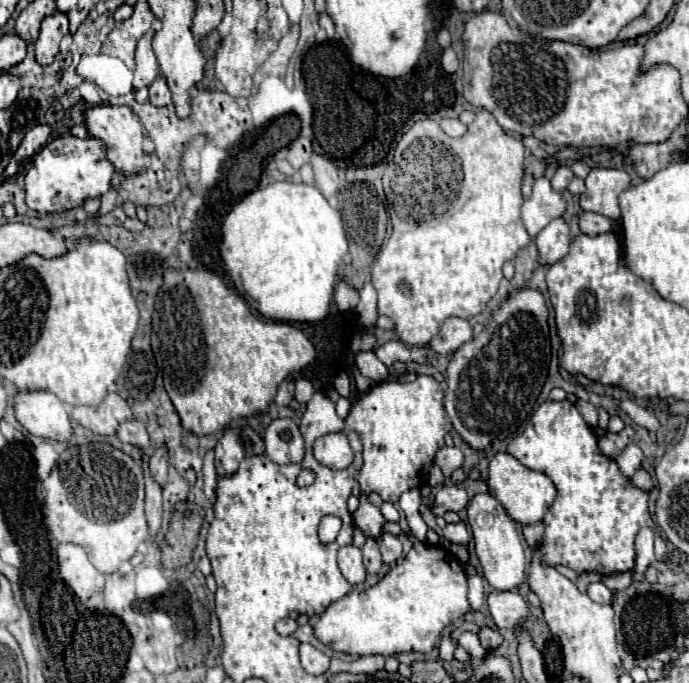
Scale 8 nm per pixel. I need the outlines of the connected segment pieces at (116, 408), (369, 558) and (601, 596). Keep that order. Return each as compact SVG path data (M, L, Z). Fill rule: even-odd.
M116 392L106 394L106 398L96 406L74 406L70 412L70 418L74 422L78 422L80 426L92 430L94 434L114 434L118 424L124 420L132 418L130 406L126 404L126 400L122 400Z
M366 540L366 546L362 548L364 552L364 566L366 566L366 572L376 576L382 568L382 558L380 558L380 548L378 548L378 542L376 540Z
M592 582L592 584L588 584L586 594L588 594L594 602L608 602L608 600L610 600L610 590L608 590L602 582Z

